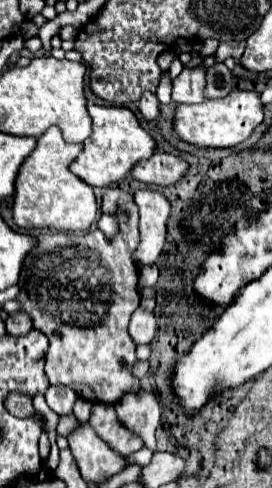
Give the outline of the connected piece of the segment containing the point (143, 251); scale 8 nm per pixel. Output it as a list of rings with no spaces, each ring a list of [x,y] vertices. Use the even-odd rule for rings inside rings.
[[[136,191],[134,201],[140,213],[140,245],[132,261],[140,265],[156,263],[166,243],[166,219],[170,213],[168,199],[156,191]]]

